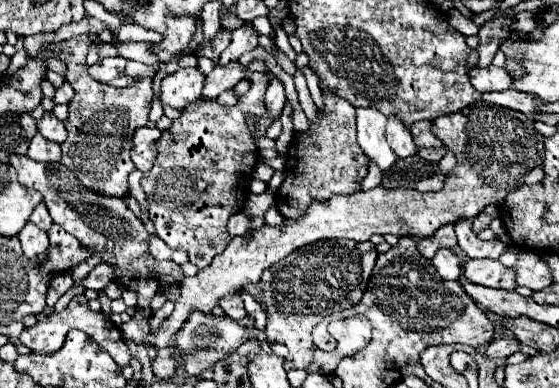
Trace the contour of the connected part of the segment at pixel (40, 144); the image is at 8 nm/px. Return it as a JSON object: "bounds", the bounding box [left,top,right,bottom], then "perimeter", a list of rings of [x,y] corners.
{"bounds":[27,134,61,162],"perimeter":[[[37,134],[31,144],[29,144],[29,152],[27,156],[31,160],[39,160],[39,162],[59,162],[61,158],[61,148],[55,142],[49,142],[47,138],[43,138],[41,134]]]}

